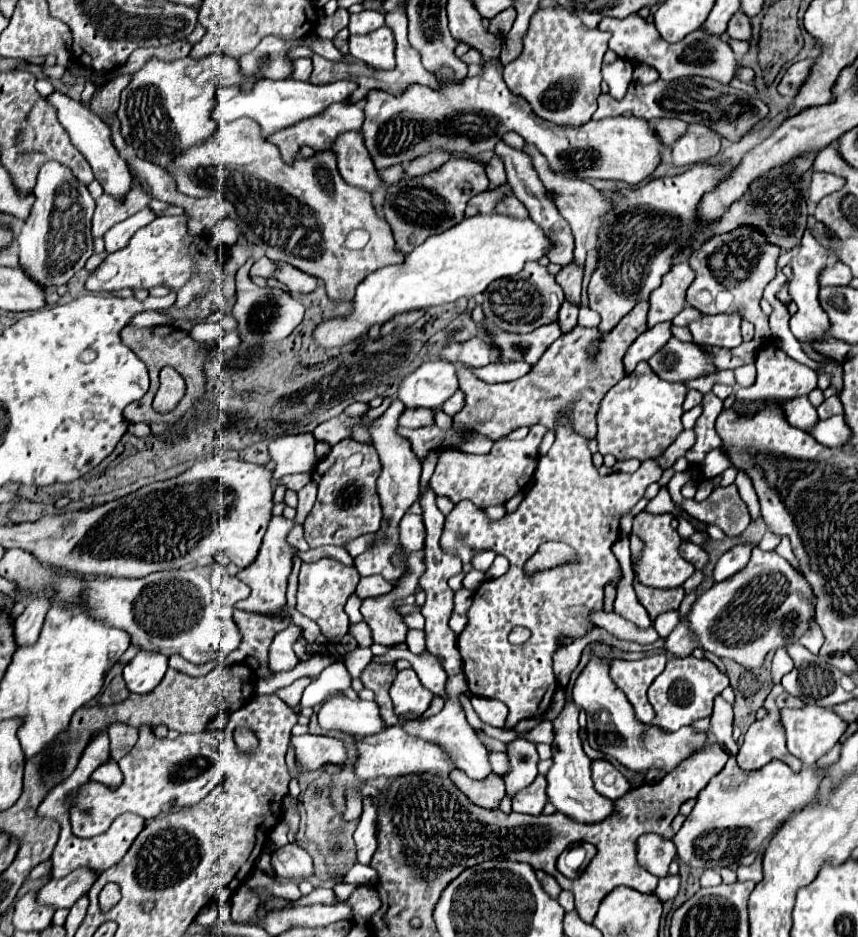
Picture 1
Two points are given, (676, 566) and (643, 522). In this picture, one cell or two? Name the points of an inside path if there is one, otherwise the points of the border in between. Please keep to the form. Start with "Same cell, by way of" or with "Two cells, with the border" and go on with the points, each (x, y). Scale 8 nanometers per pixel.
Same cell, by way of (670, 562)

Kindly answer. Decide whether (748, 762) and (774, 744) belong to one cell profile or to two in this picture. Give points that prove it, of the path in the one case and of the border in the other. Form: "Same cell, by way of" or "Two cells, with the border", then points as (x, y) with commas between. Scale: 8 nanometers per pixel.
Same cell, by way of (775, 736)

